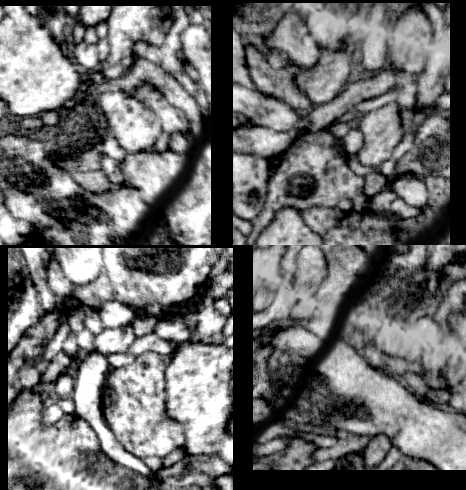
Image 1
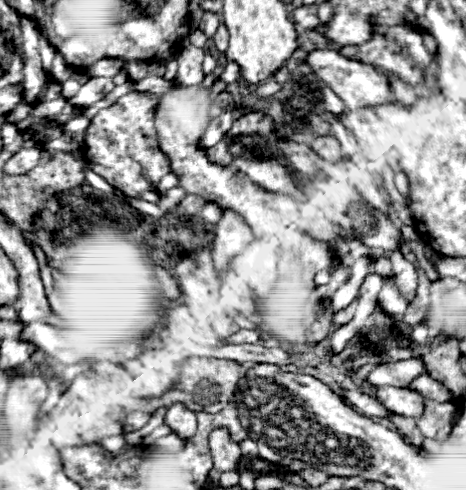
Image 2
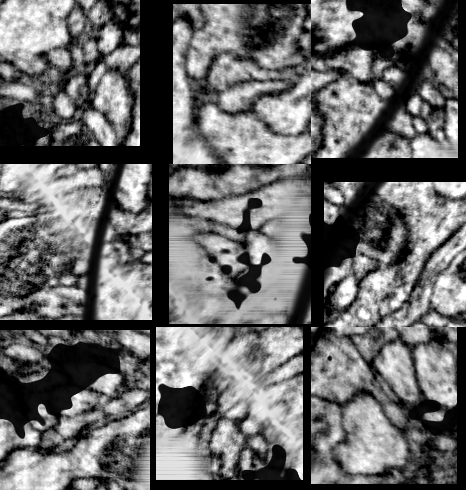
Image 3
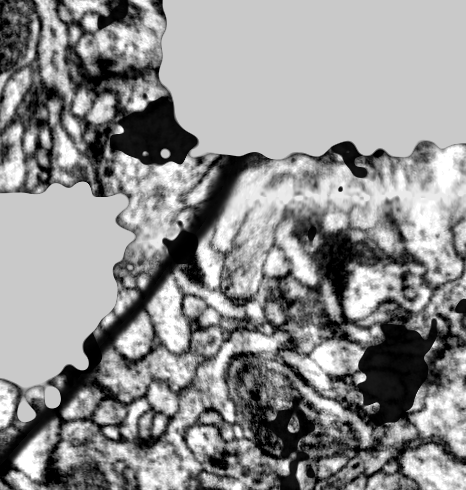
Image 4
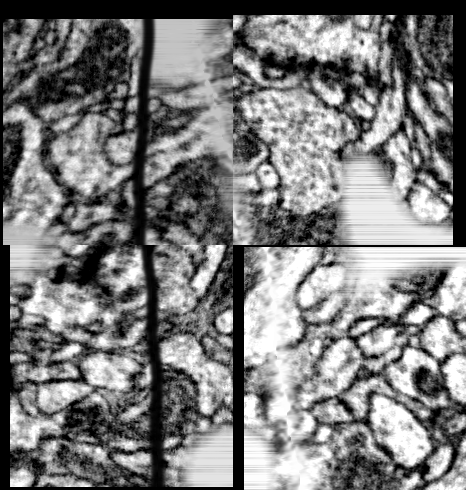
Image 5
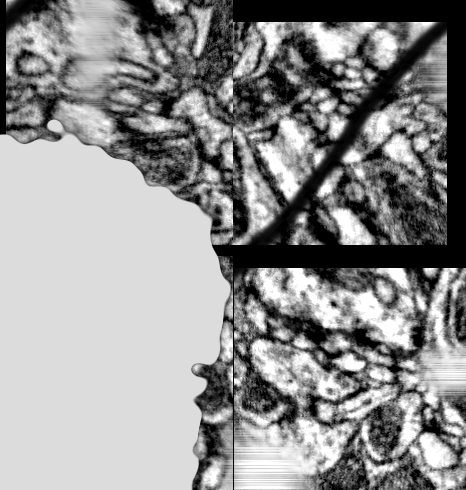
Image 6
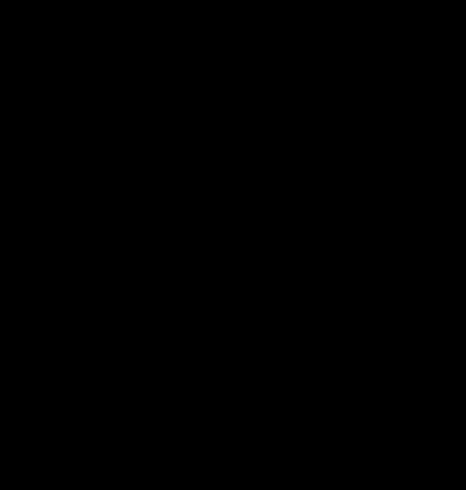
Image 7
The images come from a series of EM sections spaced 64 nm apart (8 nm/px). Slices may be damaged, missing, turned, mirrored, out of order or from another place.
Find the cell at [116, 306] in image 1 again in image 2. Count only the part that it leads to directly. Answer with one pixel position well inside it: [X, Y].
[106, 68]

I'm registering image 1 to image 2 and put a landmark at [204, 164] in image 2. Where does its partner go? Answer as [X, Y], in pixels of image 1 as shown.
[222, 431]

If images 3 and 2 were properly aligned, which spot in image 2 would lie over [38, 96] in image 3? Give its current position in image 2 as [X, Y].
[261, 93]

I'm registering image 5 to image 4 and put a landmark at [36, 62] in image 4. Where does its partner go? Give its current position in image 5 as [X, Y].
[413, 69]

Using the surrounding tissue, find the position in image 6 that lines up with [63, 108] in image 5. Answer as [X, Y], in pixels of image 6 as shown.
[264, 118]

